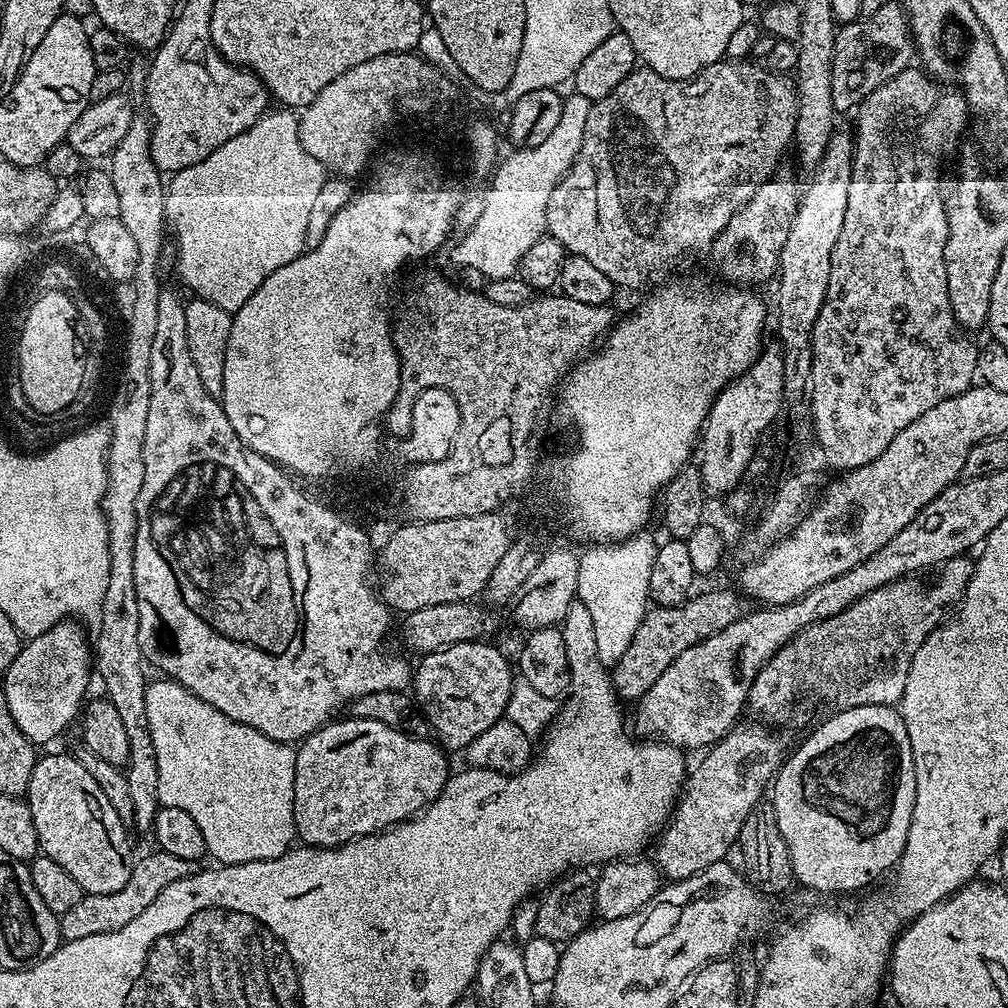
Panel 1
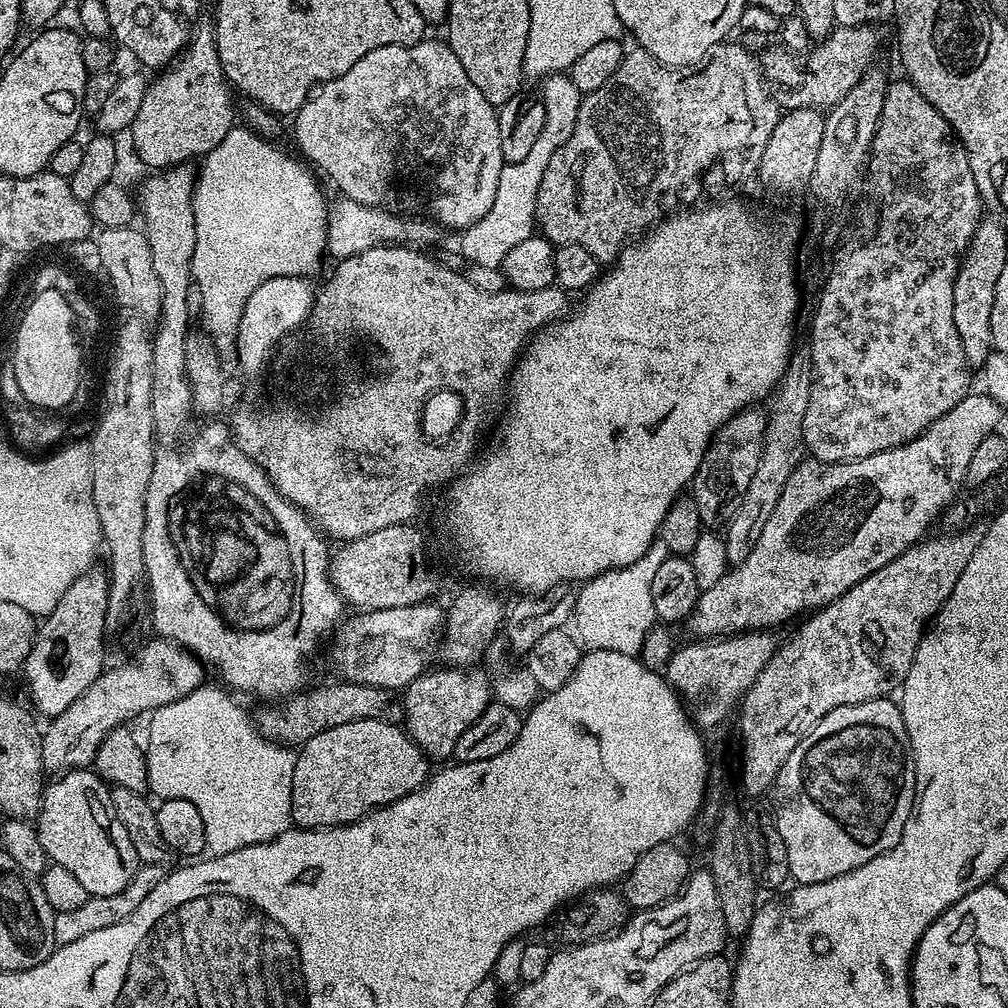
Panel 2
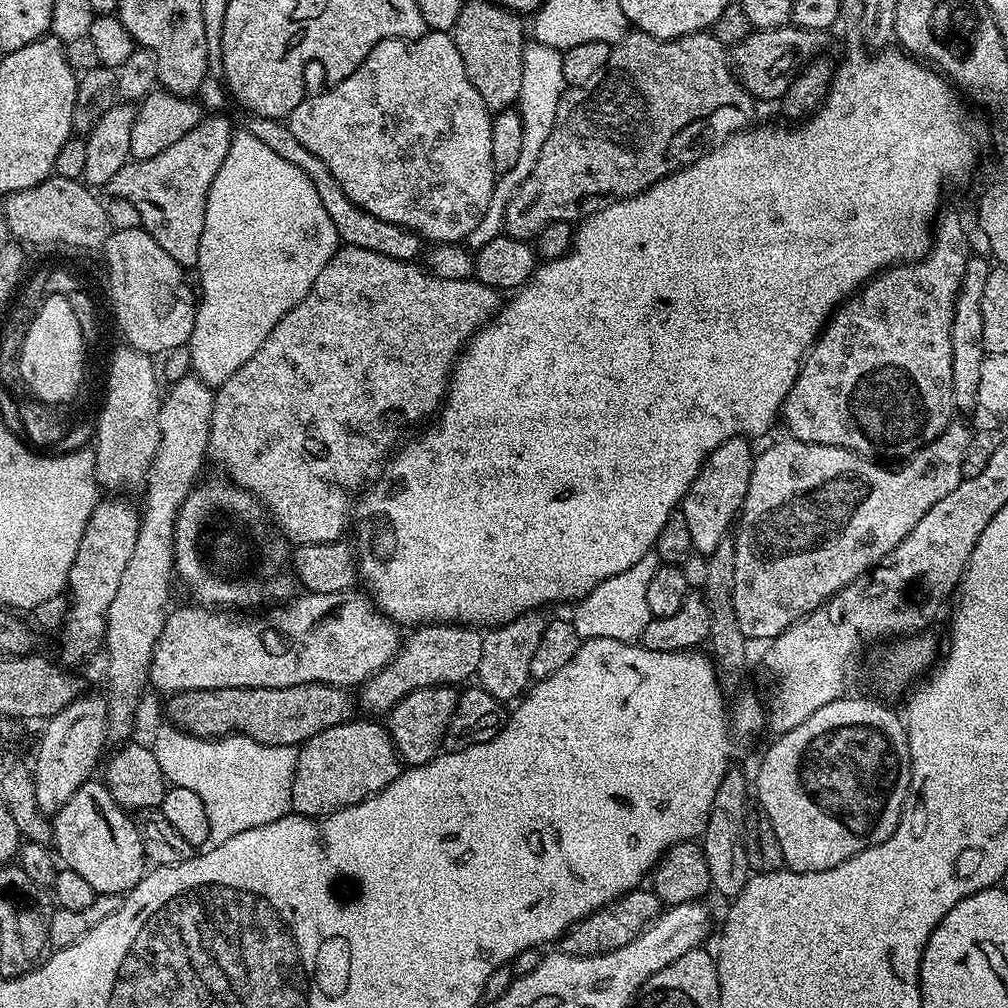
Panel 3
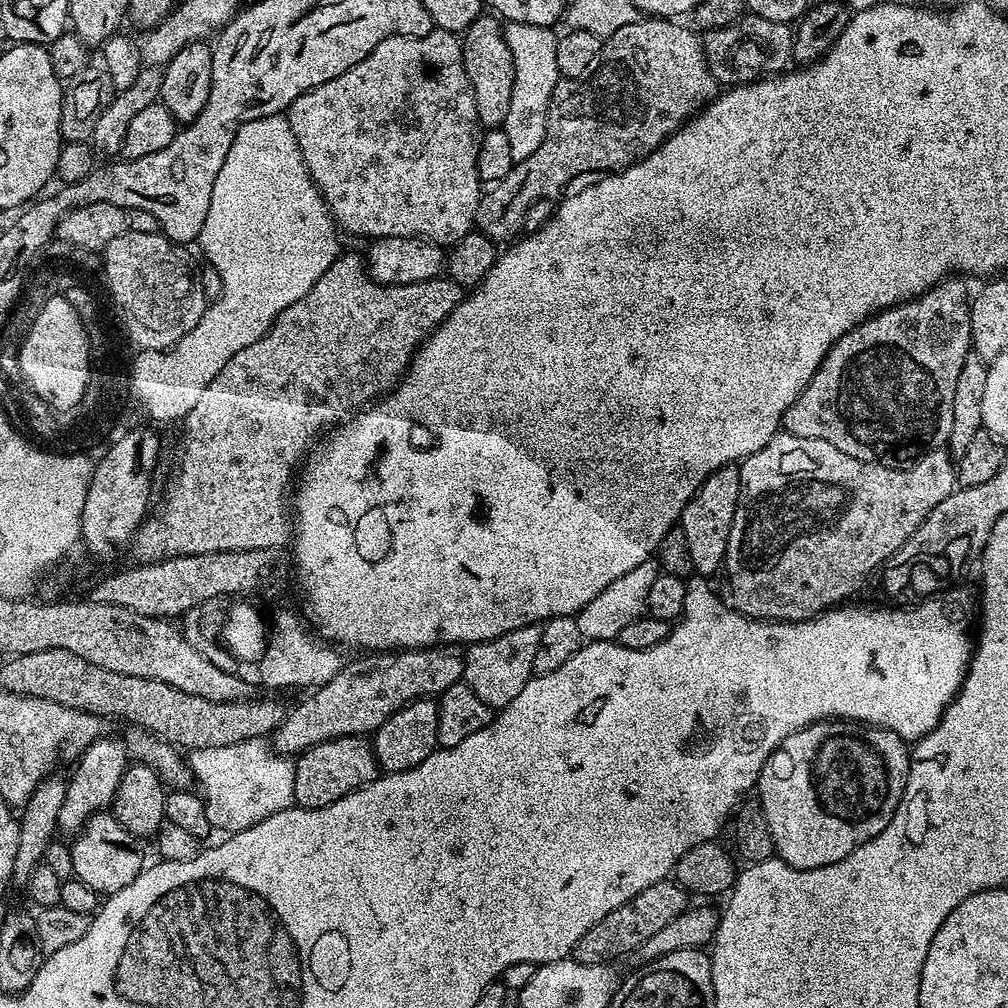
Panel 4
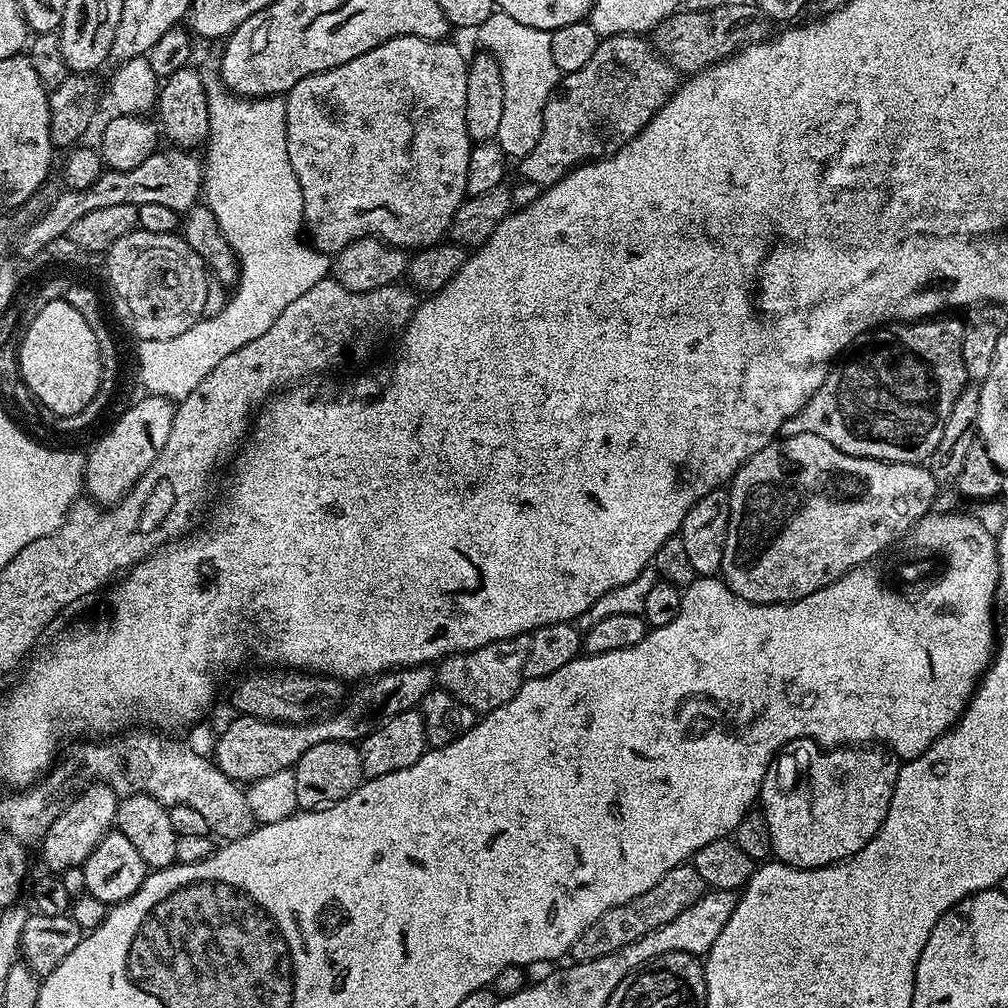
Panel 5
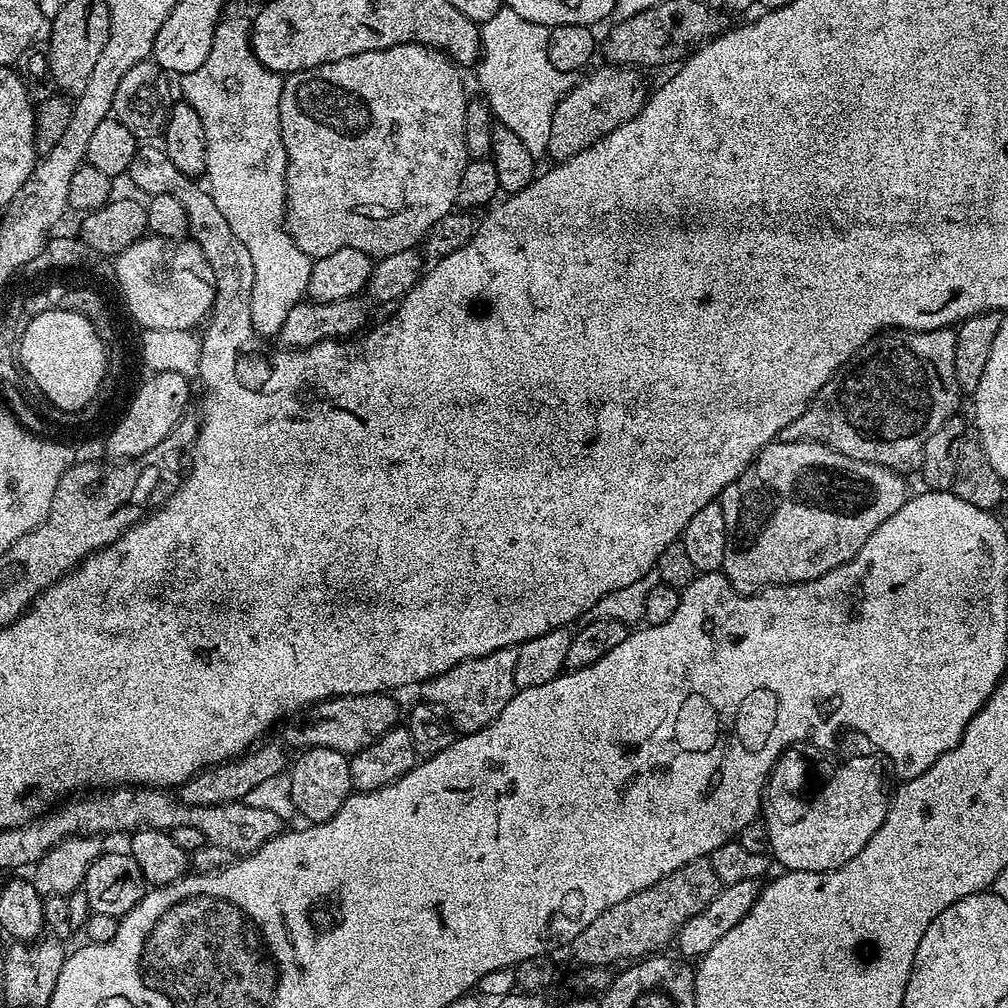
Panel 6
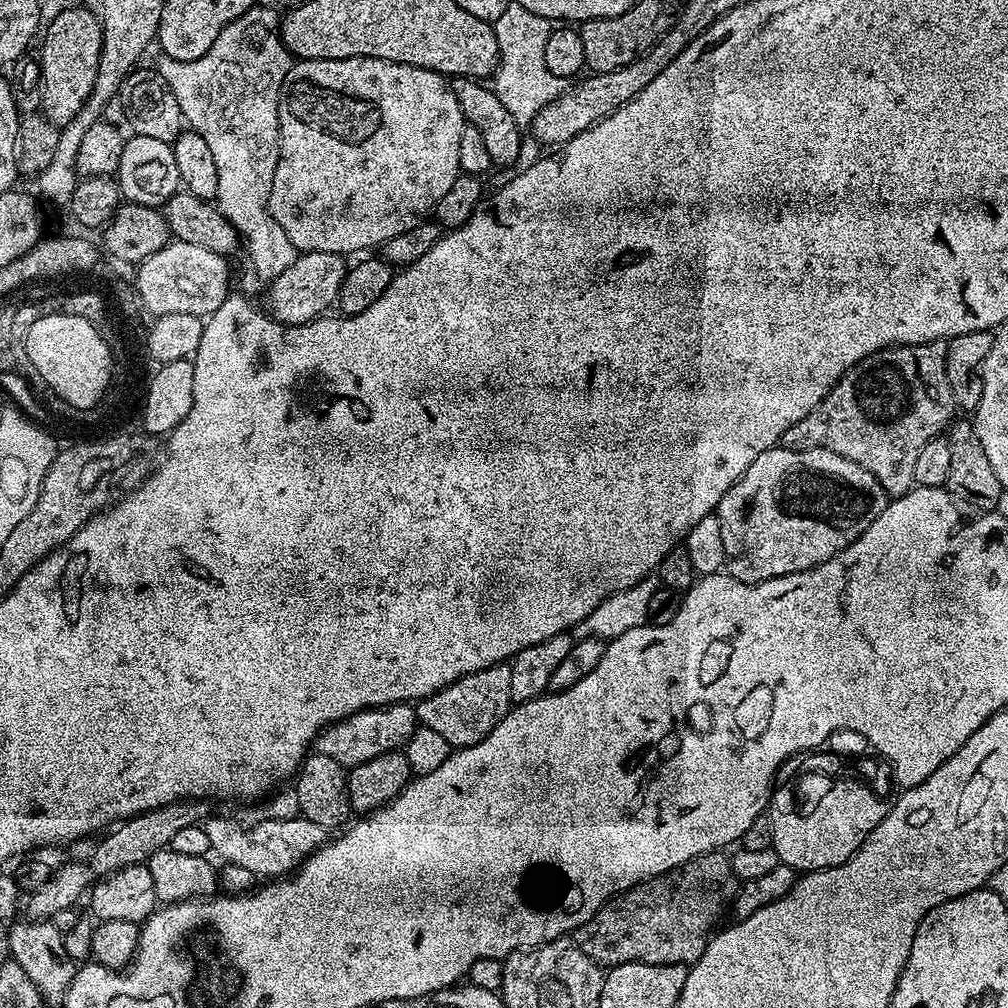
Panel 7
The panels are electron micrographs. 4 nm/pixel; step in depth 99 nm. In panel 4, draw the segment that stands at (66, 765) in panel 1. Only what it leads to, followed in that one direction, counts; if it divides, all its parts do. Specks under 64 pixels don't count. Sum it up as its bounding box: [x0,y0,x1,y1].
[71,811,146,894]

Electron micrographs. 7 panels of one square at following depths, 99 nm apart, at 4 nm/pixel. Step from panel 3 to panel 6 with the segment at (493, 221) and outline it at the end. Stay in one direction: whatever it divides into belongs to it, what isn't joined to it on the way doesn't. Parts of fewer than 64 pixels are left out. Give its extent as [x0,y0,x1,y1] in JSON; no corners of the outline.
[474,7,573,158]

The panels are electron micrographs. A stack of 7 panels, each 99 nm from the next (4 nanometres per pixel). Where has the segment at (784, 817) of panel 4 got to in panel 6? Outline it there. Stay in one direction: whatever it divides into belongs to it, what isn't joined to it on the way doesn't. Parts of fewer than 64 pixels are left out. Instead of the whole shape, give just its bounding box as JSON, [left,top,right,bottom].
[768,784,890,872]

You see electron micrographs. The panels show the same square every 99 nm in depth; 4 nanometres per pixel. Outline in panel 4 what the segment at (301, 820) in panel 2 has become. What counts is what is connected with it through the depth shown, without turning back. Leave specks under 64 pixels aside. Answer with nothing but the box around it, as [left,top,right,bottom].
[294,736,378,808]

